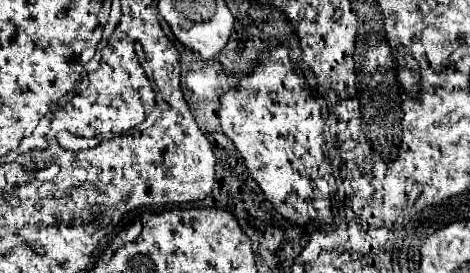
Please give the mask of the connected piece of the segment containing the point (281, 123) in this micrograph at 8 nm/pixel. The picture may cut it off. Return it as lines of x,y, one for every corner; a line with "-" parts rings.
286,48
264,52
260,62
246,80
220,98
222,130
240,150
260,190
284,218
294,224
312,220
332,224
328,184
332,166
322,152
324,118
320,106
290,62

